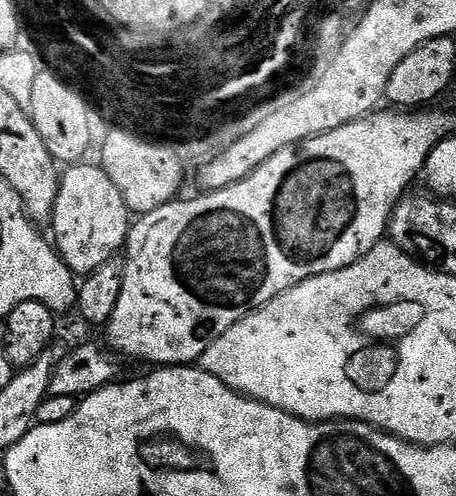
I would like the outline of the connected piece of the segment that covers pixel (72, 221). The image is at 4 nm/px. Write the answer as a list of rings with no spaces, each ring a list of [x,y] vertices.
[[[83,161],[77,165],[70,165],[61,172],[58,185],[58,196],[54,206],[54,218],[52,228],[52,243],[59,255],[73,271],[75,276],[85,277],[91,275],[100,265],[115,258],[125,248],[126,239],[130,235],[132,226],[132,212],[126,207],[126,202],[120,197],[120,191],[112,185],[106,171],[101,166],[90,164],[90,161]]]

